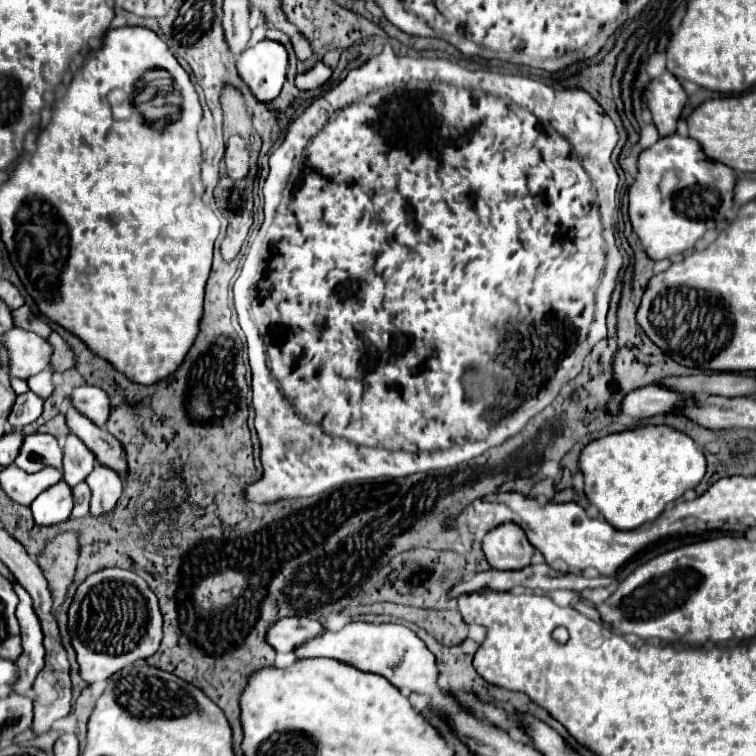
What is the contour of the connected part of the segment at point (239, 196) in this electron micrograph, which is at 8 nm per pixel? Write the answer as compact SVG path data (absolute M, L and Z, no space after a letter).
M226 83L220 93L220 103L224 111L224 141L226 141L226 153L224 153L224 163L220 165L220 181L216 187L216 195L222 195L222 213L228 219L228 229L223 229L220 234L225 234L220 247L217 240L214 249L221 251L226 263L239 254L242 241L246 239L246 233L252 225L252 181L258 173L258 153L260 153L260 135L252 127L252 117L246 113L246 103L242 93Z

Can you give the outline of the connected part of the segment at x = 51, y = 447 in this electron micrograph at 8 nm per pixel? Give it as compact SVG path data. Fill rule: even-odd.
M32 433L24 437L24 447L16 459L16 465L26 473L36 473L42 467L62 469L62 449L52 435Z

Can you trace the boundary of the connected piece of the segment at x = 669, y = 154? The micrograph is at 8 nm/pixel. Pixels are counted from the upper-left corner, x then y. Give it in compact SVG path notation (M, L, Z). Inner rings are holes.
M674 133L644 149L638 157L636 181L628 191L628 213L646 255L658 261L692 249L708 229L714 229L716 223L724 221L730 213L734 183L734 171L722 163L706 159L700 145L690 137L680 137ZM666 171L674 171L678 175L678 185L668 197L664 197L660 191L660 181Z

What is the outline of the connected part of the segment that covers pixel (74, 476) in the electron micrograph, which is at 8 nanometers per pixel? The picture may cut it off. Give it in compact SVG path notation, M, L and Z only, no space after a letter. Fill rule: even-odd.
M68 435L64 445L64 481L70 487L76 487L76 483L84 481L90 475L94 463L96 457L92 455L92 451L84 447L84 443L76 435Z

